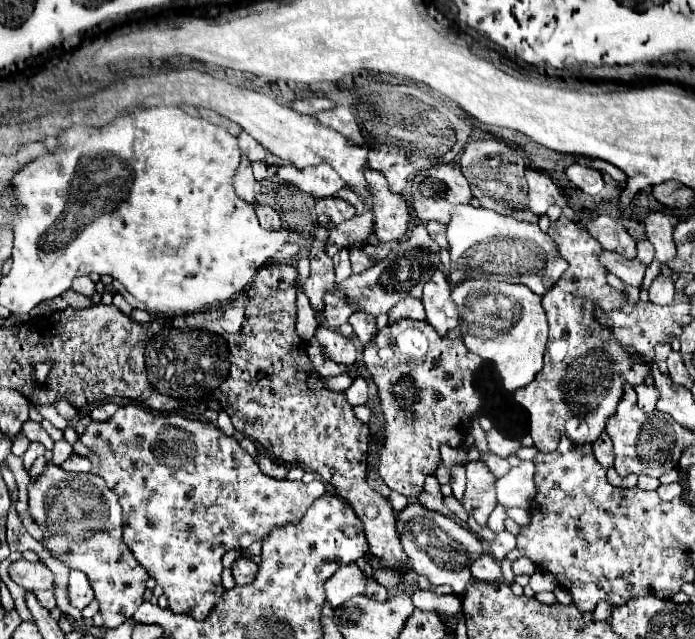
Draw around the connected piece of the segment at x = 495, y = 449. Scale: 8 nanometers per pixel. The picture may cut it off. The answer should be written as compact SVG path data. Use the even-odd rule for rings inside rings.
M490 430L488 432L488 448L492 454L496 454L500 458L508 458L508 456L516 454L522 448L522 444L518 440L510 440L510 438L502 436L498 430Z

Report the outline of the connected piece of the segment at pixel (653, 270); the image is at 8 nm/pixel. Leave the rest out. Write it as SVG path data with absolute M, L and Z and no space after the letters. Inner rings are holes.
M655 259L650 264L650 267L647 267L645 276L644 276L644 279L642 282L642 286L646 290L649 289L650 284L652 283L652 280L654 280L654 278L656 278L656 276L658 276L660 274L660 270L661 270L660 265L661 265L661 263Z

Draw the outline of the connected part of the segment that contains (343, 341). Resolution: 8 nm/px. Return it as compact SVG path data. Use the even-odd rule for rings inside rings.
M320 326L316 330L316 338L324 346L324 352L330 360L334 360L338 364L344 364L344 366L352 366L356 362L358 354L356 354L354 344L348 338L344 338L340 332Z

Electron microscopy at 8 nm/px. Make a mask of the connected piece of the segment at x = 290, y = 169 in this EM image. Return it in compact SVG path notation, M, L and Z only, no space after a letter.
M324 162L302 170L298 170L296 166L282 166L278 168L278 174L282 176L282 180L310 194L312 198L330 198L330 196L336 196L342 188L350 188L336 174L336 170Z

